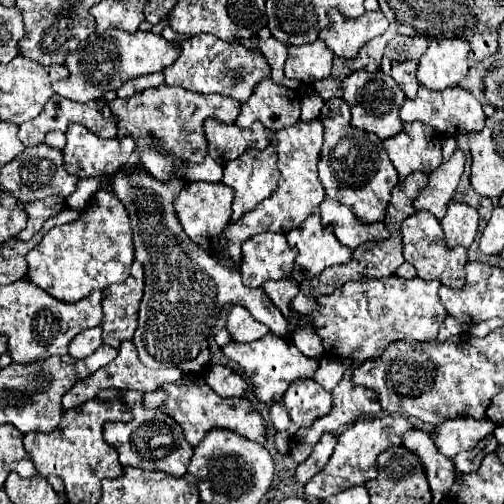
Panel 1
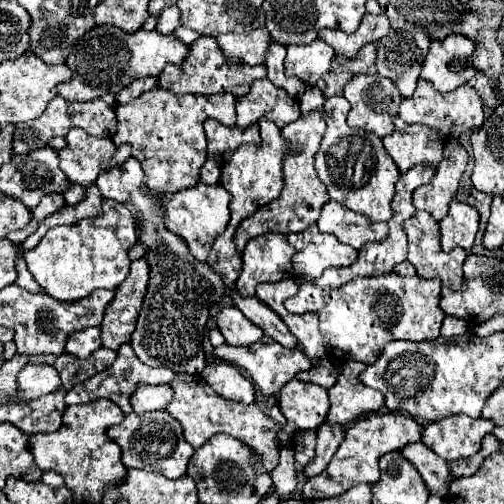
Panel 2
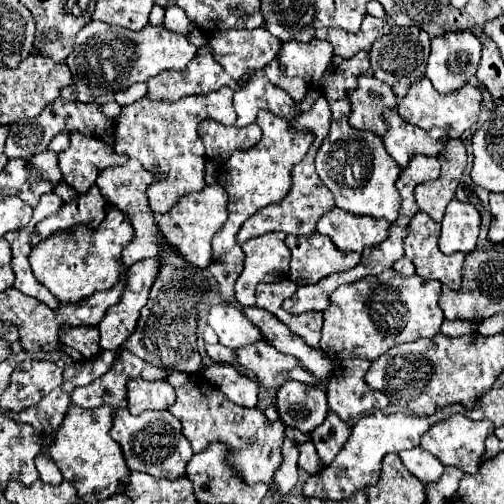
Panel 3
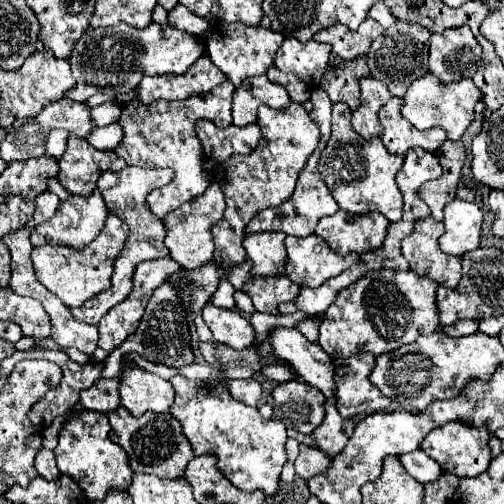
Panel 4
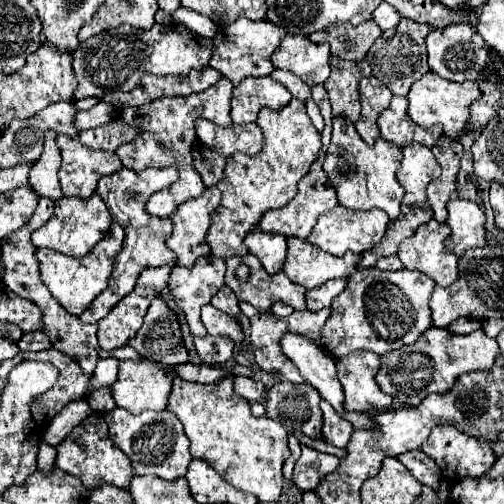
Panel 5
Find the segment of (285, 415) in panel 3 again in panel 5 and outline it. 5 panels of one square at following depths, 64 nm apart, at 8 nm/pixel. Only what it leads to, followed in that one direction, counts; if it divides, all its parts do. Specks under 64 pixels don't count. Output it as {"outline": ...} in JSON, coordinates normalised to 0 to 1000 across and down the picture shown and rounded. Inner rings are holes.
{"outline":[[[552,758],[544,762],[524,790],[528,825],[563,841],[571,857],[599,857],[611,869],[635,873],[639,817],[635,817],[635,782],[615,762],[579,762]]]}

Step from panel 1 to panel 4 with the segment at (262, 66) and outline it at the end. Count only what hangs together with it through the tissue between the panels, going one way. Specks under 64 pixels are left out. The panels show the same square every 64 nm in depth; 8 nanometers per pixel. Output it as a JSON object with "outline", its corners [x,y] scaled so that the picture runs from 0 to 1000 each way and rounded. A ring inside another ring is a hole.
{"outline":[[[401,111],[369,147],[325,147],[325,151],[286,151],[270,171],[270,194],[278,206],[298,206],[306,198],[365,198],[385,187],[405,187],[425,171],[440,167],[448,151]]]}

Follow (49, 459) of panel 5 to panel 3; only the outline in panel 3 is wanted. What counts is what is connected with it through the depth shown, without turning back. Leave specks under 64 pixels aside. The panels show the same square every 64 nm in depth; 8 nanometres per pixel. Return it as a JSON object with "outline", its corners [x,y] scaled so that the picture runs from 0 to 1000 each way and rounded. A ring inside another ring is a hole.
{"outline":[[[79,897],[71,905],[71,929],[75,929],[75,940],[79,940],[83,956],[99,956],[99,960],[119,960],[123,956],[123,940],[95,901]]]}

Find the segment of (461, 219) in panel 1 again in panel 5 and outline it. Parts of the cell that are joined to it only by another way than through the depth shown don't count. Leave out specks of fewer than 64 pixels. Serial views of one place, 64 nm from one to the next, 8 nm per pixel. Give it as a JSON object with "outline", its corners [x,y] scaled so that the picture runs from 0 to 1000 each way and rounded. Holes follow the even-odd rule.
{"outline":[[[901,393],[889,401],[889,425],[885,444],[893,448],[897,464],[885,472],[885,492],[897,504],[917,508],[925,496],[964,484],[964,429],[944,401]]]}

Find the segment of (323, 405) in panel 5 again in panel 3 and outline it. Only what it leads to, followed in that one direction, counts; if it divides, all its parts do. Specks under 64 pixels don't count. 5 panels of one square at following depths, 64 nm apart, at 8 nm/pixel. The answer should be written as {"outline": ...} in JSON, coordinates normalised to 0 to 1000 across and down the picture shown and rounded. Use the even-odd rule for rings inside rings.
{"outline":[[[651,817],[647,833],[615,861],[627,893],[635,897],[635,909],[647,921],[655,921],[663,913],[663,905],[675,897],[675,889],[687,881],[690,865],[694,865],[694,841],[675,833],[671,825],[659,825],[659,817]]]}

